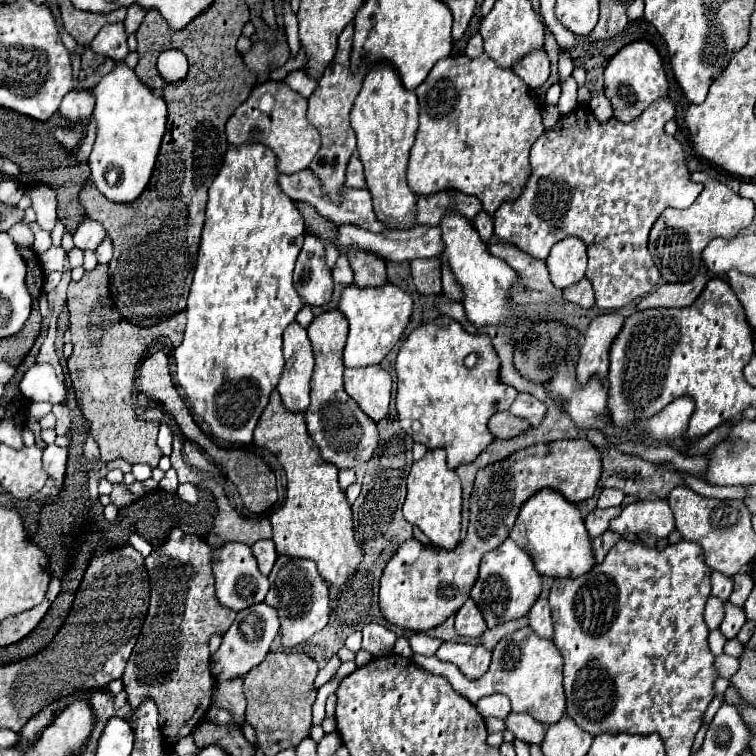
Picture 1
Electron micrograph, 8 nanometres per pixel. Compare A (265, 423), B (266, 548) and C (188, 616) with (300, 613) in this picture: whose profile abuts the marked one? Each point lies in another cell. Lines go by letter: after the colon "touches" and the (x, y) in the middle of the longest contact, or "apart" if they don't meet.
A: touches (308, 559)
B: touches (273, 565)
C: apart

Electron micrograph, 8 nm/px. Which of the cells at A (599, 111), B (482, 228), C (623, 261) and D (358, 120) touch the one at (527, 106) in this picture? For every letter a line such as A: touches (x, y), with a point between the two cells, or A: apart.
A: apart
B: touches (487, 212)
C: touches (527, 178)
D: touches (412, 146)

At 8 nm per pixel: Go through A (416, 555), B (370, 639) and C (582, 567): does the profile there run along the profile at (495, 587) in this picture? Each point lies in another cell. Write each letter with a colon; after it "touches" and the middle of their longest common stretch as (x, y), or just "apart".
A: touches (480, 563)
B: apart
C: touches (527, 553)

